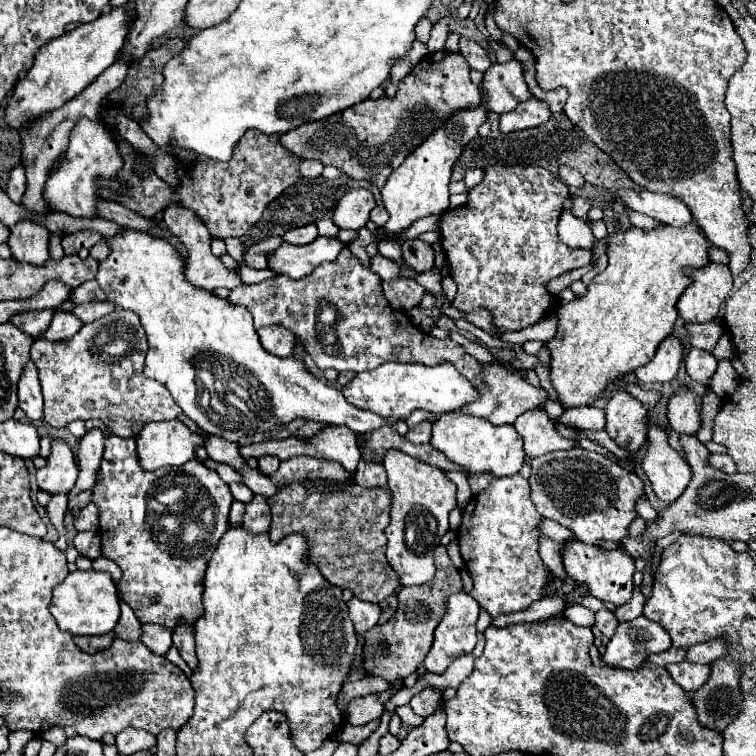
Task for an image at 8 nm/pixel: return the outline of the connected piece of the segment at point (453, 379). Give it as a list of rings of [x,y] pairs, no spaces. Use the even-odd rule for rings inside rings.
[[[385,363],[373,371],[357,373],[341,391],[353,407],[369,409],[387,421],[405,421],[415,409],[435,415],[457,411],[477,395],[475,387],[469,385],[467,379],[463,379],[463,375],[451,367],[451,363],[441,363],[439,367],[419,363]]]

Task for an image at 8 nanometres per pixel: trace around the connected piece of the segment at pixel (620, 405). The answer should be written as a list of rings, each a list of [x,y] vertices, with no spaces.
[[[615,393],[605,407],[607,435],[629,453],[637,453],[647,439],[647,409],[629,393]]]

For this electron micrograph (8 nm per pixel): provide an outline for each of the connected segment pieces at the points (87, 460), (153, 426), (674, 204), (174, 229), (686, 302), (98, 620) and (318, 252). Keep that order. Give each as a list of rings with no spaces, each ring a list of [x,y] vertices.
[[[91,429],[79,439],[79,443],[77,443],[79,477],[67,495],[68,500],[95,485],[95,473],[99,469],[99,459],[103,459],[103,441],[105,441],[105,435],[101,429]]]
[[[181,421],[147,423],[135,441],[137,457],[145,471],[181,467],[195,457],[195,447],[203,443],[201,435],[189,431]]]
[[[619,191],[619,197],[633,211],[645,213],[645,215],[649,215],[665,225],[671,225],[671,227],[683,227],[693,221],[689,207],[673,195],[651,193],[651,191],[639,191],[639,193],[637,191]]]
[[[171,203],[165,211],[163,211],[163,221],[165,225],[171,229],[171,233],[175,233],[179,237],[179,241],[187,247],[187,263],[185,263],[185,279],[193,285],[193,287],[201,287],[201,289],[217,289],[217,287],[227,287],[227,289],[233,289],[233,287],[239,287],[241,285],[241,279],[239,279],[239,273],[235,273],[233,269],[227,269],[219,257],[215,257],[211,253],[211,235],[207,231],[207,227],[203,225],[203,221],[195,215],[195,211],[191,209],[185,209],[177,203]]]
[[[709,261],[707,265],[699,267],[699,271],[693,271],[691,267],[683,267],[683,271],[691,279],[691,285],[677,301],[679,315],[689,323],[713,321],[723,301],[731,293],[733,277],[729,267]]]
[[[93,569],[73,571],[65,577],[63,583],[53,589],[49,611],[63,631],[69,631],[73,635],[105,635],[113,631],[119,621],[117,587],[107,573],[97,573]]]
[[[317,237],[313,243],[303,247],[283,243],[271,255],[267,255],[267,267],[273,273],[301,279],[303,275],[309,275],[317,265],[337,259],[343,247],[345,243],[337,241],[335,237]]]

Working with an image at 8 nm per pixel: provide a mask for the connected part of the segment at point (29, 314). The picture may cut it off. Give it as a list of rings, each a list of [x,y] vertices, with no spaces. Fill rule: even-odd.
[[[45,309],[45,311],[19,311],[19,313],[11,315],[9,323],[19,327],[27,335],[39,337],[47,329],[47,323],[51,323],[51,315],[53,315],[51,309]]]

